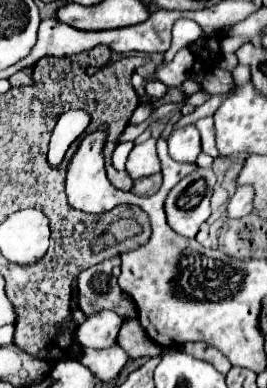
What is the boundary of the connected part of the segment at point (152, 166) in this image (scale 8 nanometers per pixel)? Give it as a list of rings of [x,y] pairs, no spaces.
[[[149,138],[149,140],[133,146],[133,150],[127,158],[127,174],[133,180],[151,176],[151,174],[161,170],[159,158],[157,158],[157,152],[155,152],[155,144],[157,144],[157,138]]]

